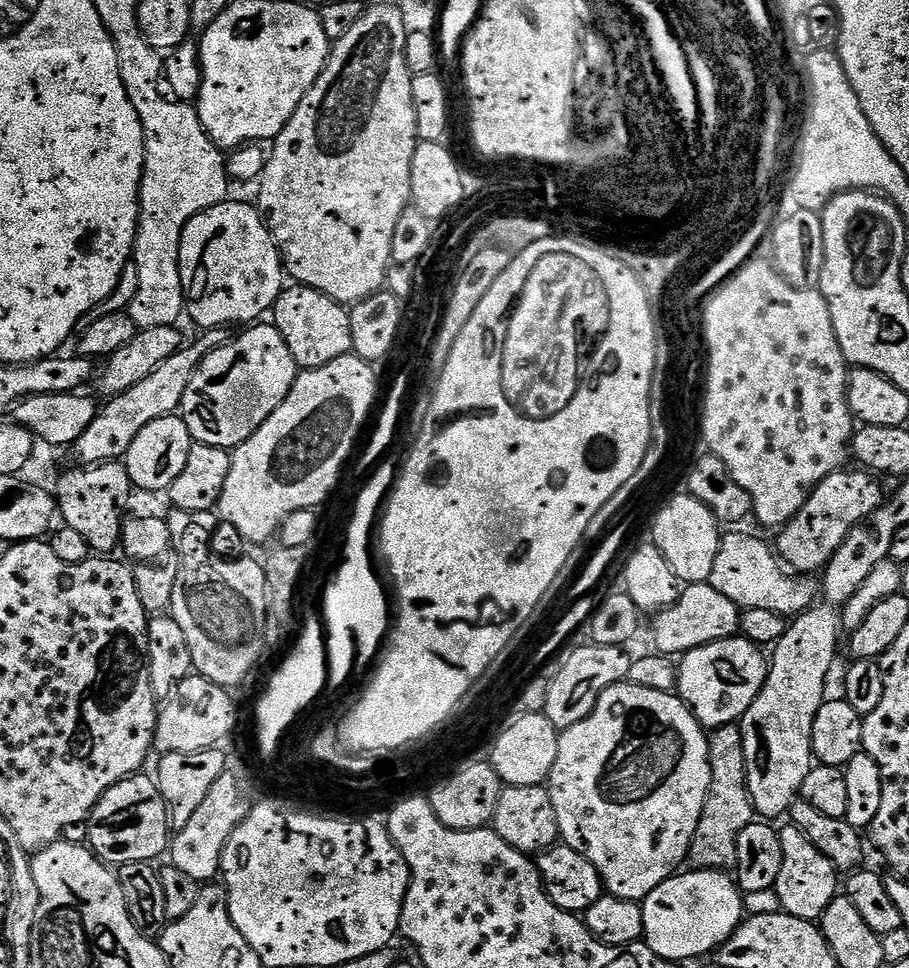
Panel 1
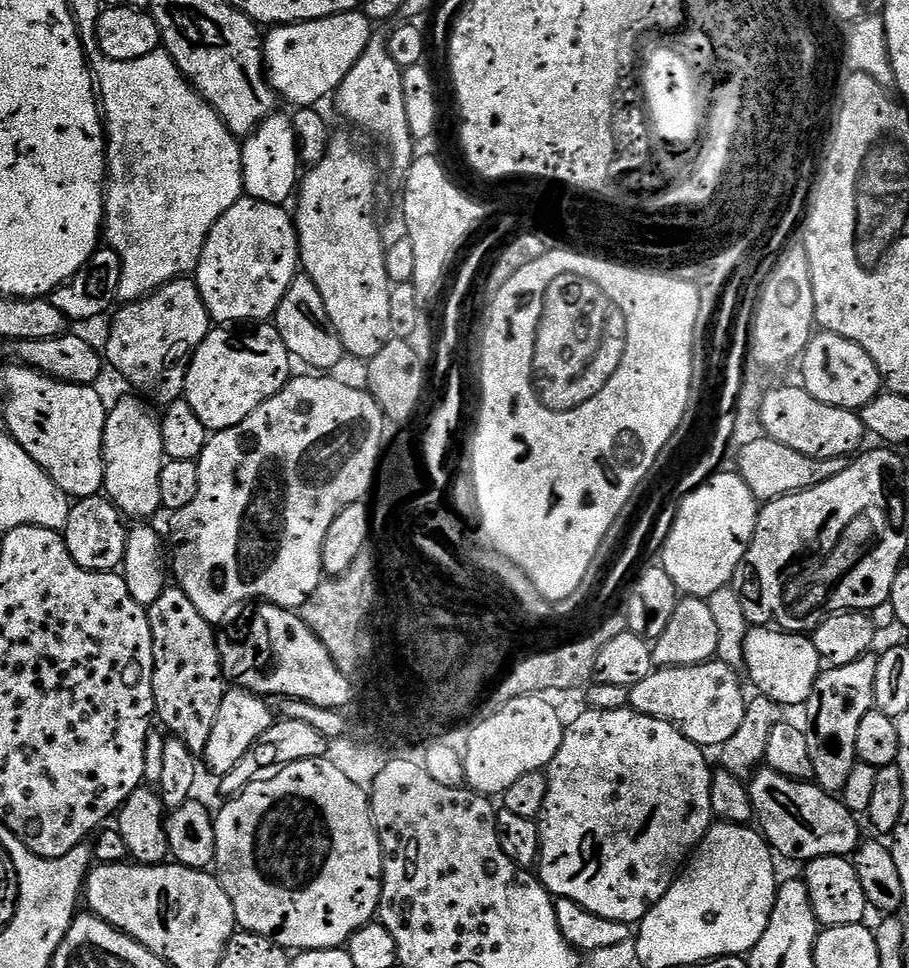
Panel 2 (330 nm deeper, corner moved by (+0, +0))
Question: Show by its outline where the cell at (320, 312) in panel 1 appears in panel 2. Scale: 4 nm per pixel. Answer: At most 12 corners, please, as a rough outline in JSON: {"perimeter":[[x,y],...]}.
{"perimeter":[[309,276],[292,279],[274,327],[309,369],[346,353]]}

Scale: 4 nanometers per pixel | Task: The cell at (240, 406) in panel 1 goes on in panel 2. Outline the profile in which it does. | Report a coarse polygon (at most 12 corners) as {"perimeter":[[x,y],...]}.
{"perimeter":[[271,323],[213,327],[183,399],[233,428],[294,372]]}

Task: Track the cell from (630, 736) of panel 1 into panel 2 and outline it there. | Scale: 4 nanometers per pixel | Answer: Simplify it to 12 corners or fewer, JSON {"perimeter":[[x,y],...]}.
{"perimeter":[[632,707],[564,729],[553,897],[639,925],[714,823],[705,749]]}

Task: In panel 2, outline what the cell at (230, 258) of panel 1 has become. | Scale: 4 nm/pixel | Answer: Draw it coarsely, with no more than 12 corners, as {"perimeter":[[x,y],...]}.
{"perimeter":[[241,198],[194,279],[220,326],[275,317],[300,268],[287,207]]}

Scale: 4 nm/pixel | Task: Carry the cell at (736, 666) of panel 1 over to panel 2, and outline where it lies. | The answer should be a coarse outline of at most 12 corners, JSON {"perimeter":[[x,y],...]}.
{"perimeter":[[656,668],[630,707],[719,750],[742,726],[737,669]]}

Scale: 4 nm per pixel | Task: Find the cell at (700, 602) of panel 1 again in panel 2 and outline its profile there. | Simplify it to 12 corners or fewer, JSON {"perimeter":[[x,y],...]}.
{"perimeter":[[749,627],[755,691],[807,705],[822,671],[811,635]]}

